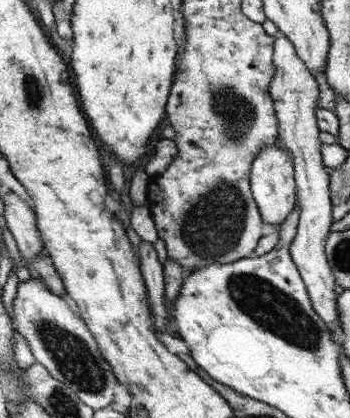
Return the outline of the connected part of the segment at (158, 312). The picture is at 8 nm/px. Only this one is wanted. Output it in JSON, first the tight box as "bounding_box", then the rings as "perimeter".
{"bounding_box":[138,240,167,332],"perimeter":[[[140,240],[138,256],[141,272],[148,287],[148,299],[152,308],[153,324],[158,332],[166,332],[167,308],[165,307],[164,294],[165,277],[164,266],[159,260],[158,252],[153,243]]]}

